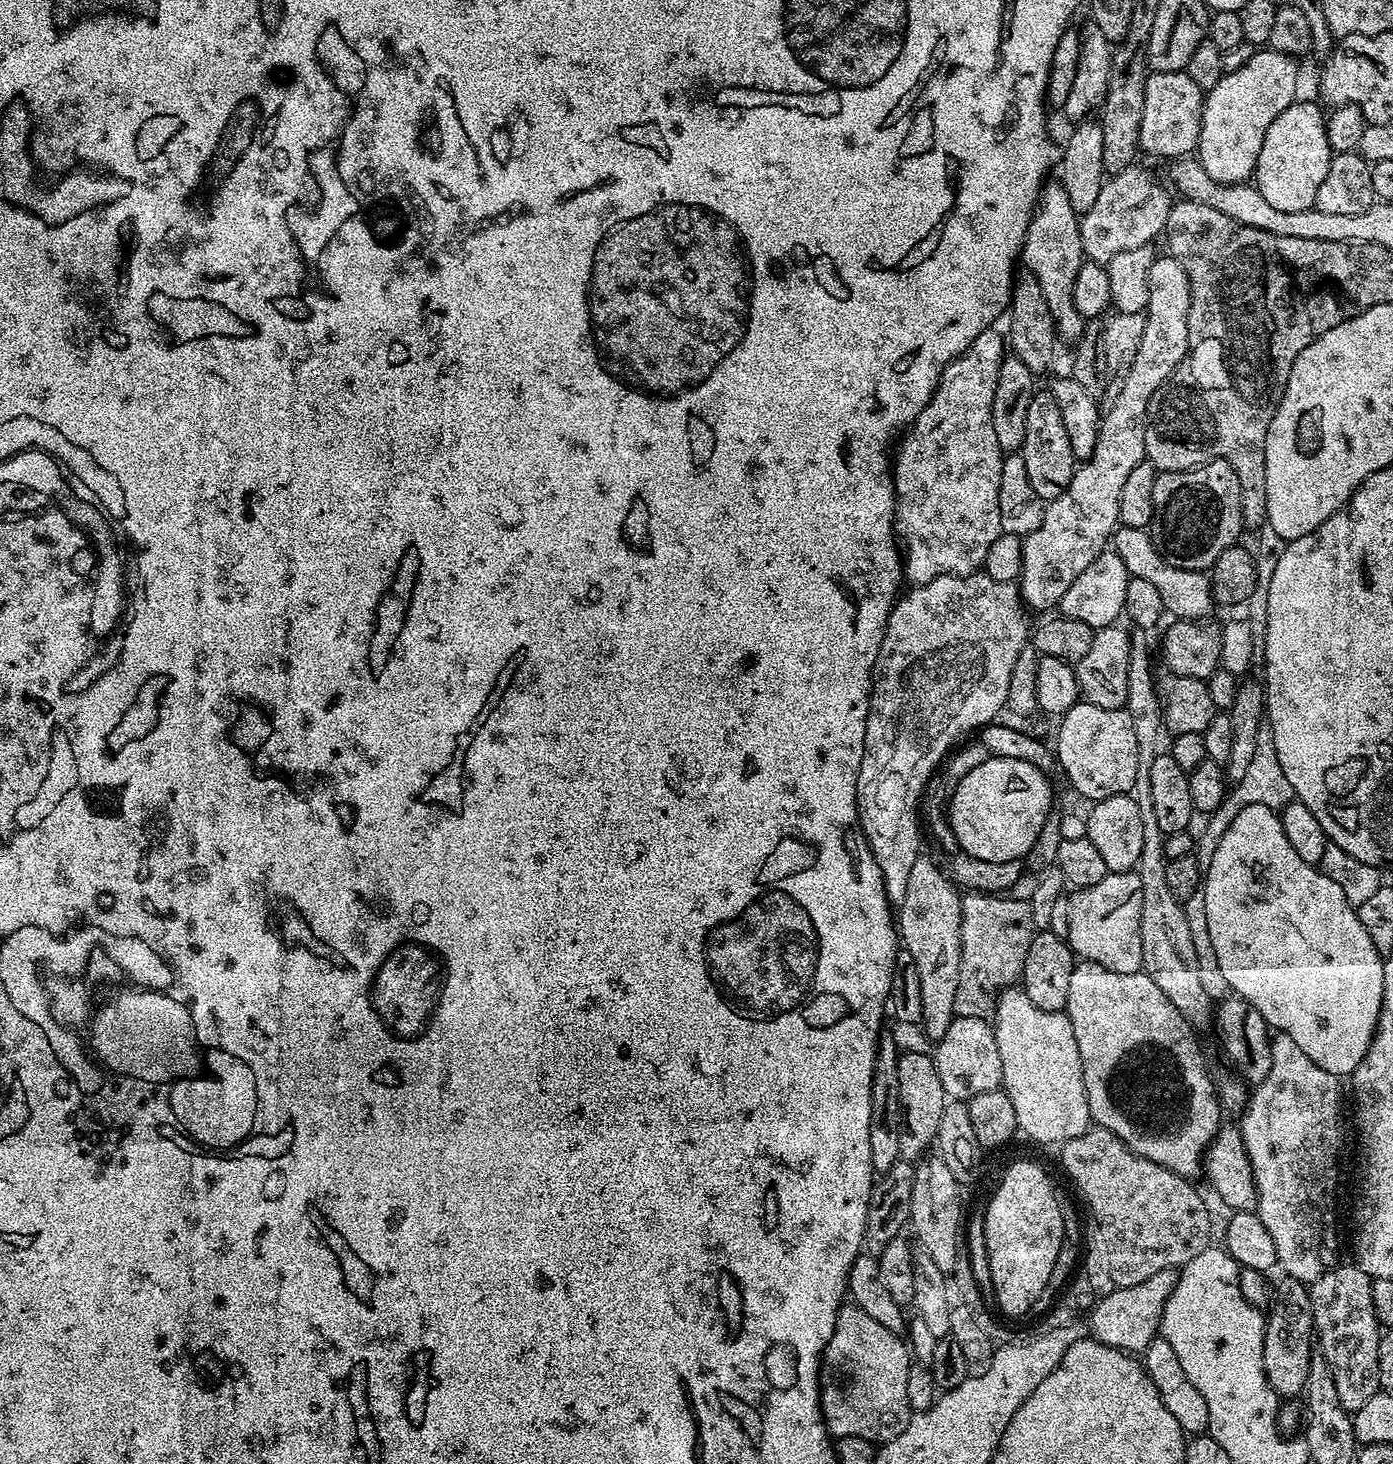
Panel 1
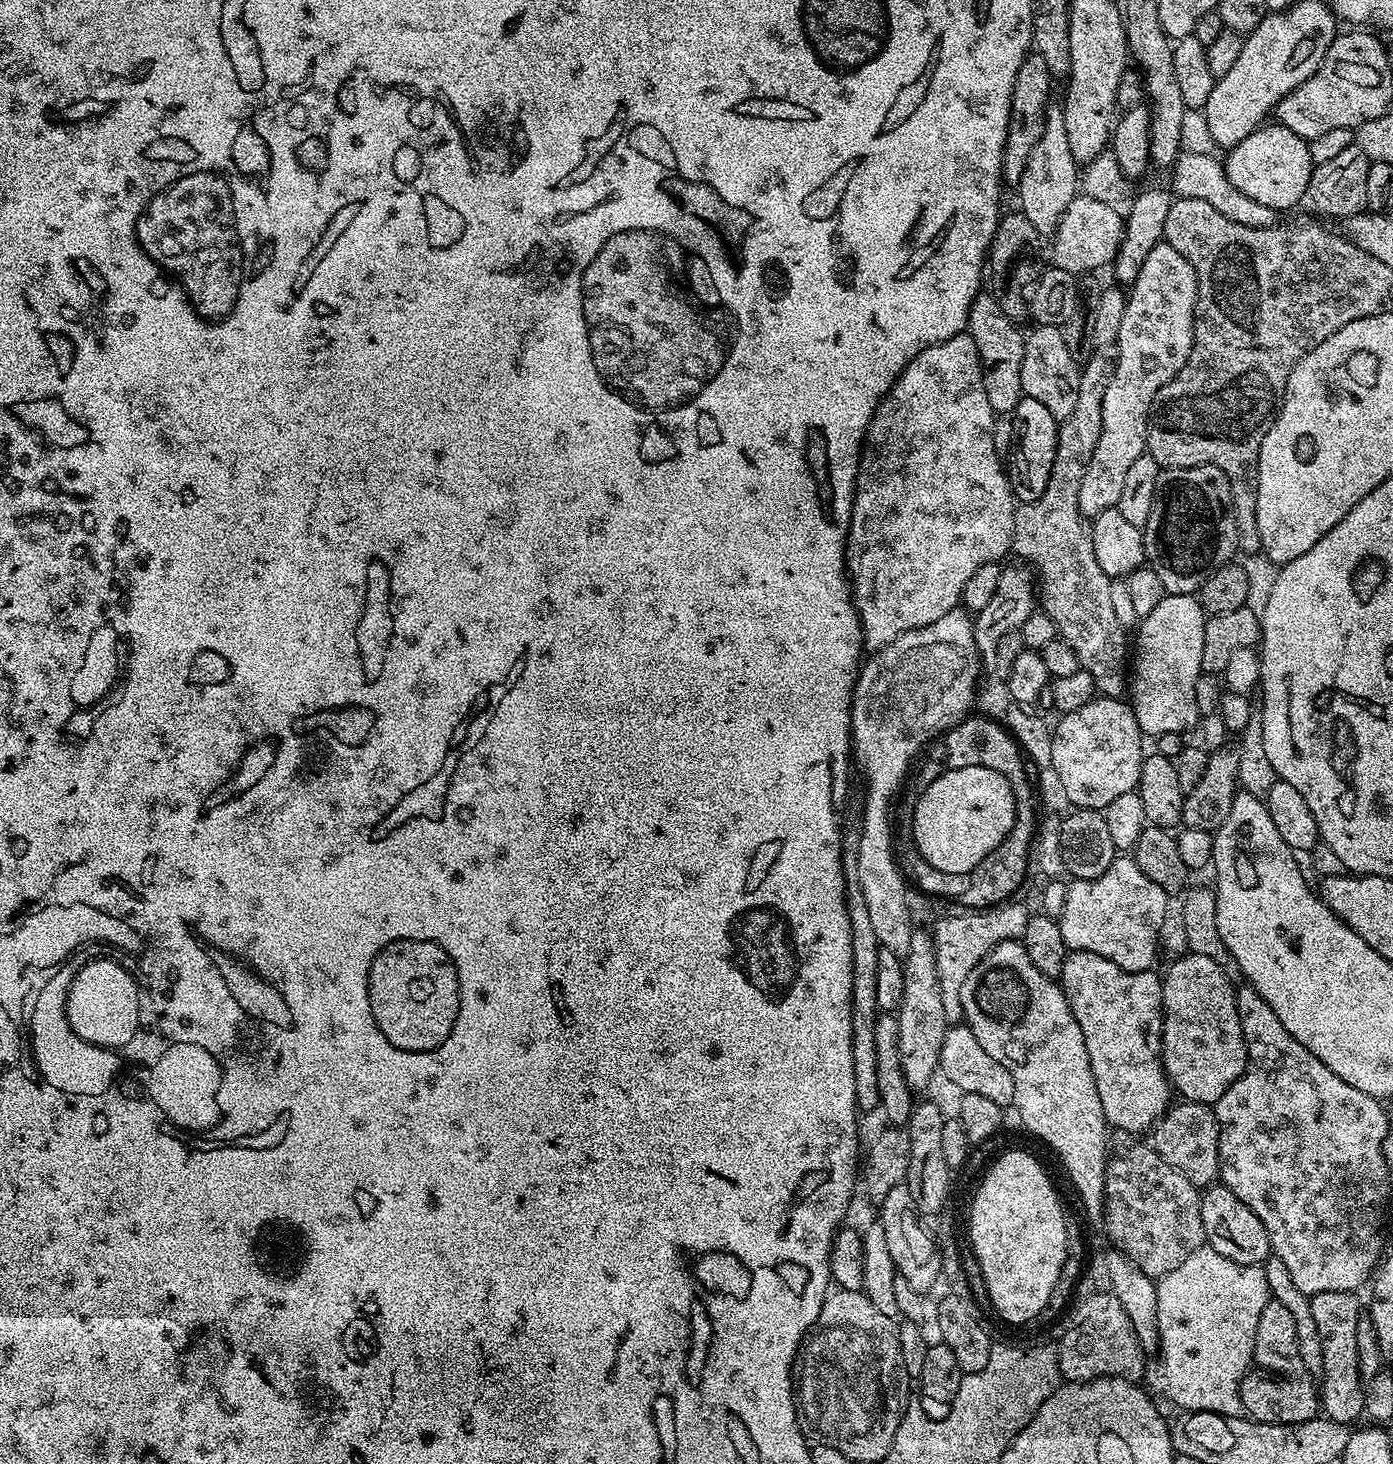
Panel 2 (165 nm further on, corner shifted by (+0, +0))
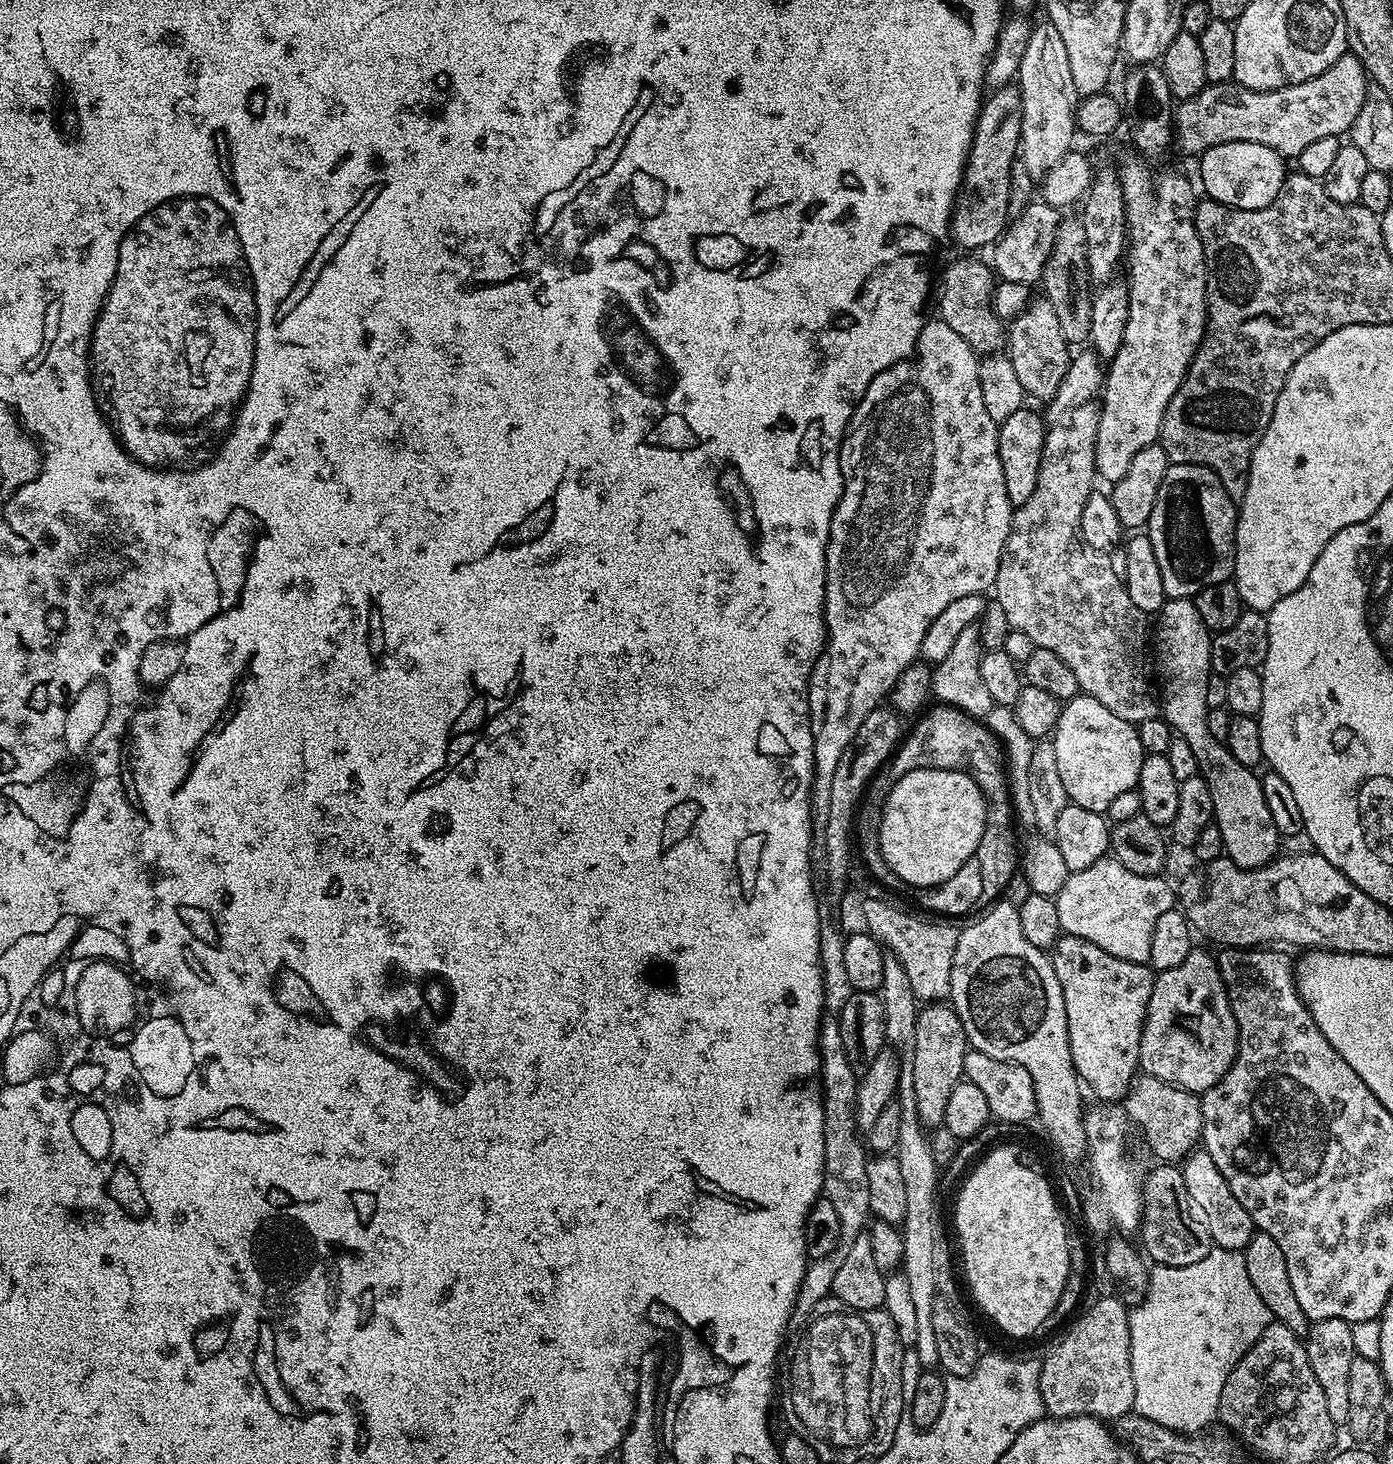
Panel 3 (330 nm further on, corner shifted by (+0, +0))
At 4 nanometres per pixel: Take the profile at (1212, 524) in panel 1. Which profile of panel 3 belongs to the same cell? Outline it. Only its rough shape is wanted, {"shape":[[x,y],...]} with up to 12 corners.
{"shape":[[1169,463],[1146,535],[1162,586],[1194,598],[1236,571],[1238,504]]}

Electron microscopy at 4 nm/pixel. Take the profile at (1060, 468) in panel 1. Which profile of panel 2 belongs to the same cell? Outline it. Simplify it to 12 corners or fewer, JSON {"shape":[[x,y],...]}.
{"shape":[[1023,395],[1011,412],[1010,480],[1020,504],[1038,502],[1060,424]]}

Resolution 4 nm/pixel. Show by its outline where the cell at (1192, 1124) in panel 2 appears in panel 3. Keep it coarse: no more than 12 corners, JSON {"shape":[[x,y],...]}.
{"shape":[[1137,1075],[1122,1107],[1160,1162],[1201,1143],[1200,1096]]}

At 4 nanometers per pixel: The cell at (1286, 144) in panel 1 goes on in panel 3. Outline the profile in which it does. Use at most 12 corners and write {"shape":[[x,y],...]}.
{"shape":[[1258,142],[1199,157],[1203,195],[1238,210],[1280,197],[1285,157]]}

